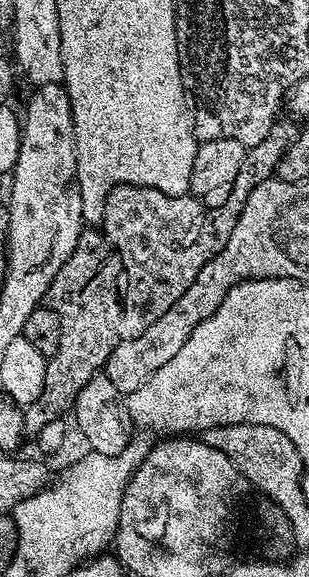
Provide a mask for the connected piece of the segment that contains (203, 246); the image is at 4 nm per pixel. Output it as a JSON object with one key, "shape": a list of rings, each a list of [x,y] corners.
{"shape":[[[279,127],[272,128],[258,146],[247,149],[242,158],[242,170],[238,170],[238,178],[234,182],[234,190],[230,190],[230,198],[222,202],[222,206],[208,208],[201,200],[191,194],[171,196],[162,190],[153,188],[135,188],[133,184],[120,184],[112,190],[104,203],[104,217],[100,219],[98,231],[104,235],[104,244],[108,253],[104,261],[96,268],[96,248],[88,241],[81,239],[80,244],[70,254],[70,258],[58,270],[58,274],[50,282],[46,297],[47,307],[58,314],[58,322],[62,322],[62,338],[58,342],[58,350],[47,357],[46,382],[42,382],[42,394],[34,398],[24,408],[24,435],[34,438],[43,427],[55,420],[64,420],[75,409],[76,399],[82,386],[90,382],[104,367],[104,363],[114,354],[114,346],[122,346],[130,338],[138,338],[142,330],[154,326],[186,290],[198,278],[198,270],[226,246],[230,233],[234,231],[234,222],[238,222],[238,214],[242,214],[242,206],[246,206],[246,198],[262,182],[273,179],[275,170],[289,146],[290,136],[280,132]]]}

